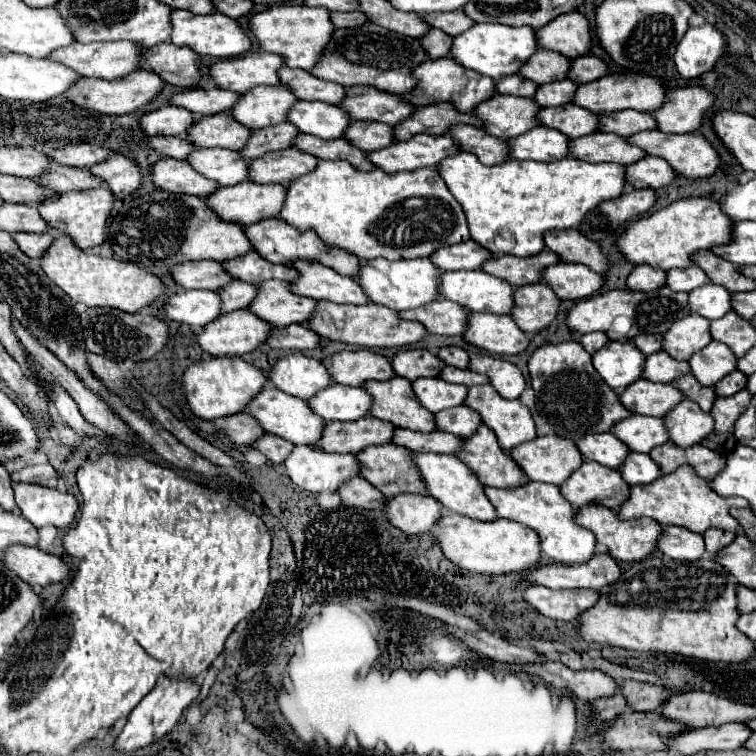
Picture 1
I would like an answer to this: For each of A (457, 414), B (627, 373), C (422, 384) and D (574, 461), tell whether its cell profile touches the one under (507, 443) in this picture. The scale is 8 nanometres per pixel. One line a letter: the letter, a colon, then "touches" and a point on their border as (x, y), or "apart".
A: touches (474, 411)
B: apart
C: touches (466, 396)
D: touches (521, 443)

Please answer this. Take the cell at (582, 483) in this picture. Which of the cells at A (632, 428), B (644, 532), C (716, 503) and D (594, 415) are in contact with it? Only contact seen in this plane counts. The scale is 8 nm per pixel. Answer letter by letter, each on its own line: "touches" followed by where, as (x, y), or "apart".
A: apart
B: touches (599, 504)
C: touches (627, 498)
D: apart

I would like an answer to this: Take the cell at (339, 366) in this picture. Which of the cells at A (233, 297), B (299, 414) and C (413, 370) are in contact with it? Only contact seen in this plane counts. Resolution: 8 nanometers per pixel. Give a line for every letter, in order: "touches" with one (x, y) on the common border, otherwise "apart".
A: apart
B: apart
C: touches (392, 367)

